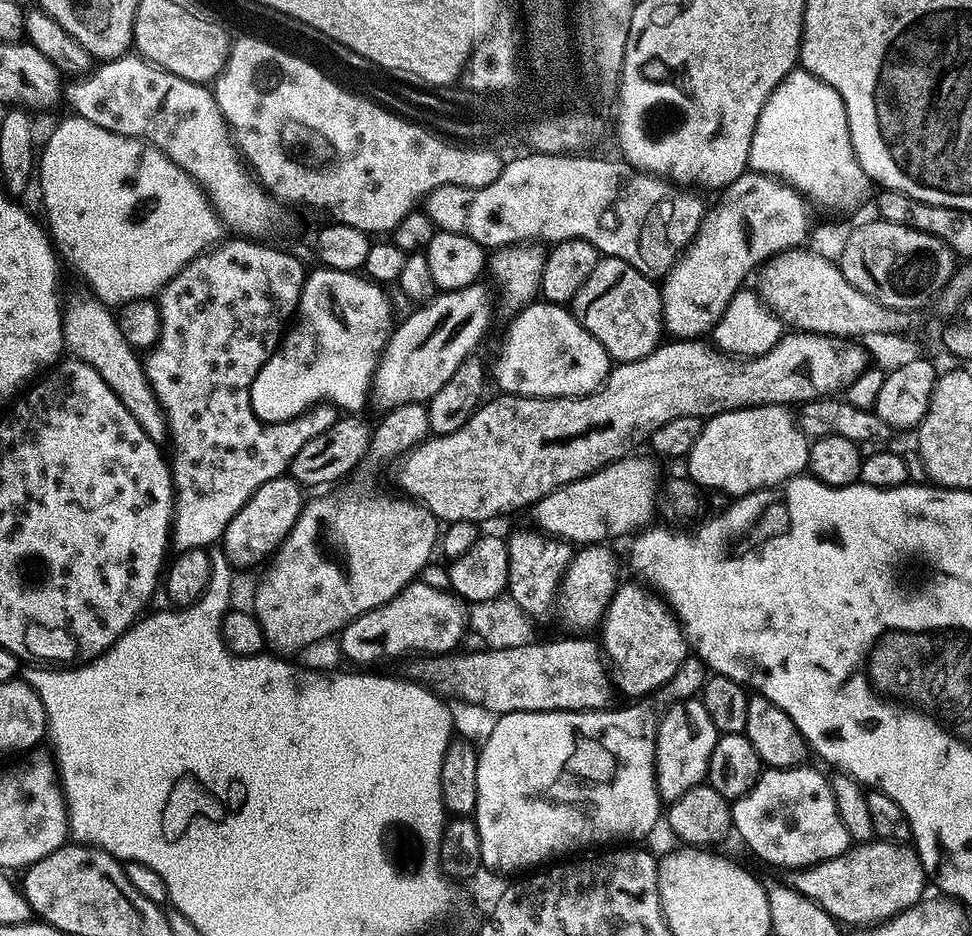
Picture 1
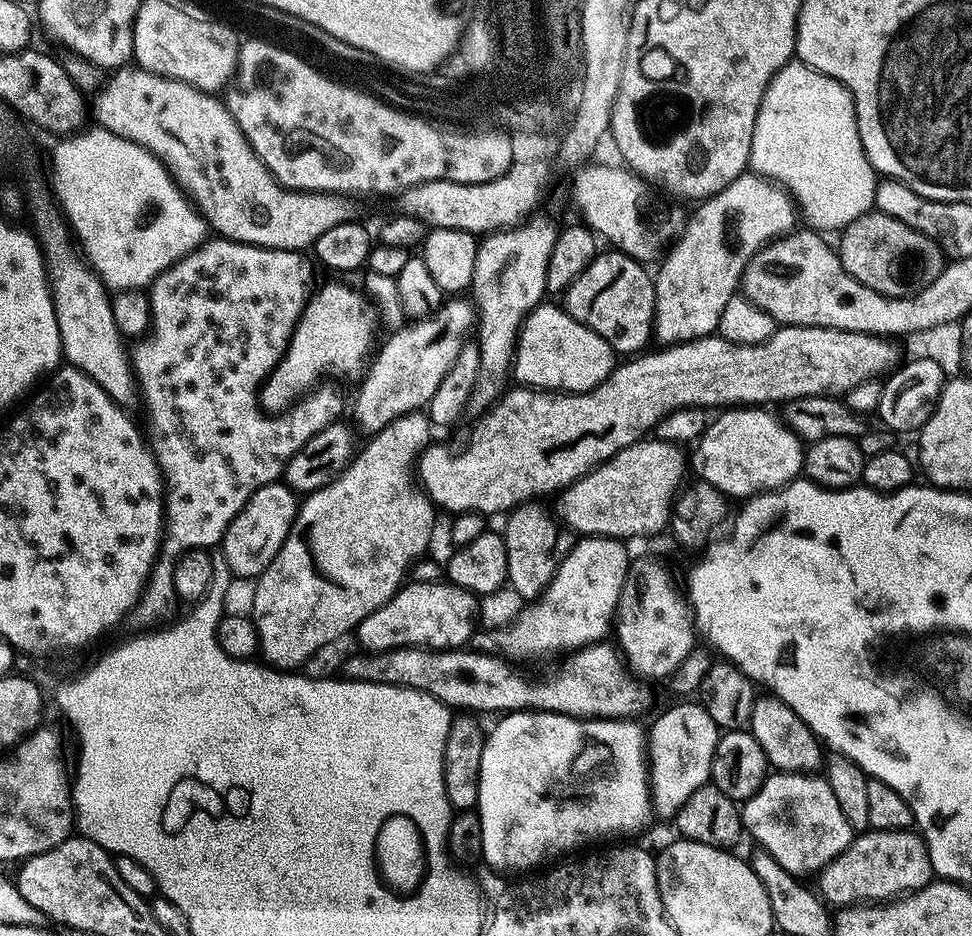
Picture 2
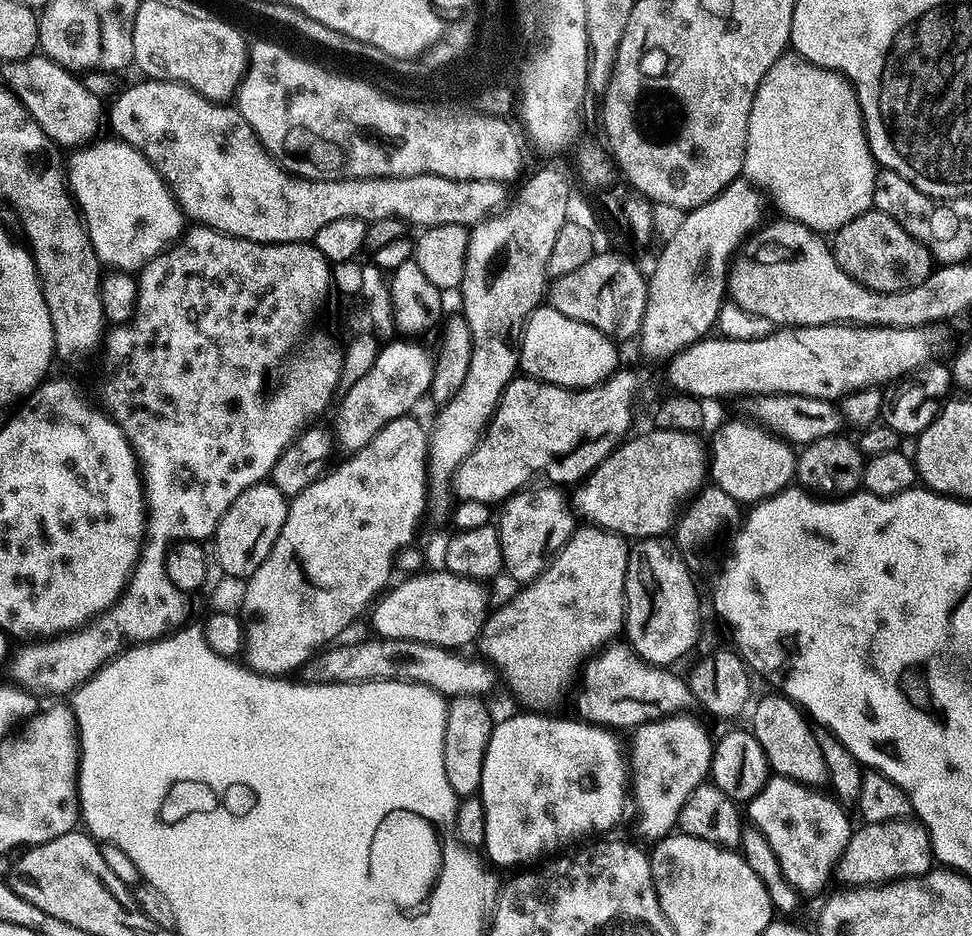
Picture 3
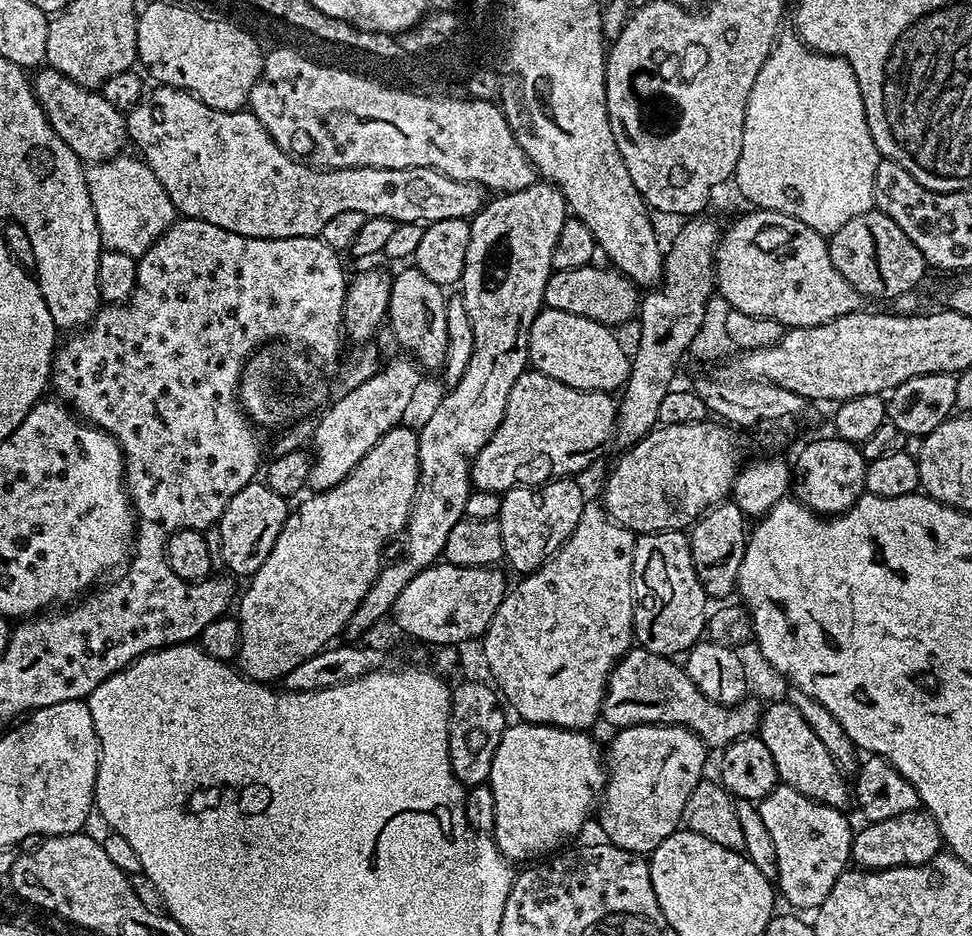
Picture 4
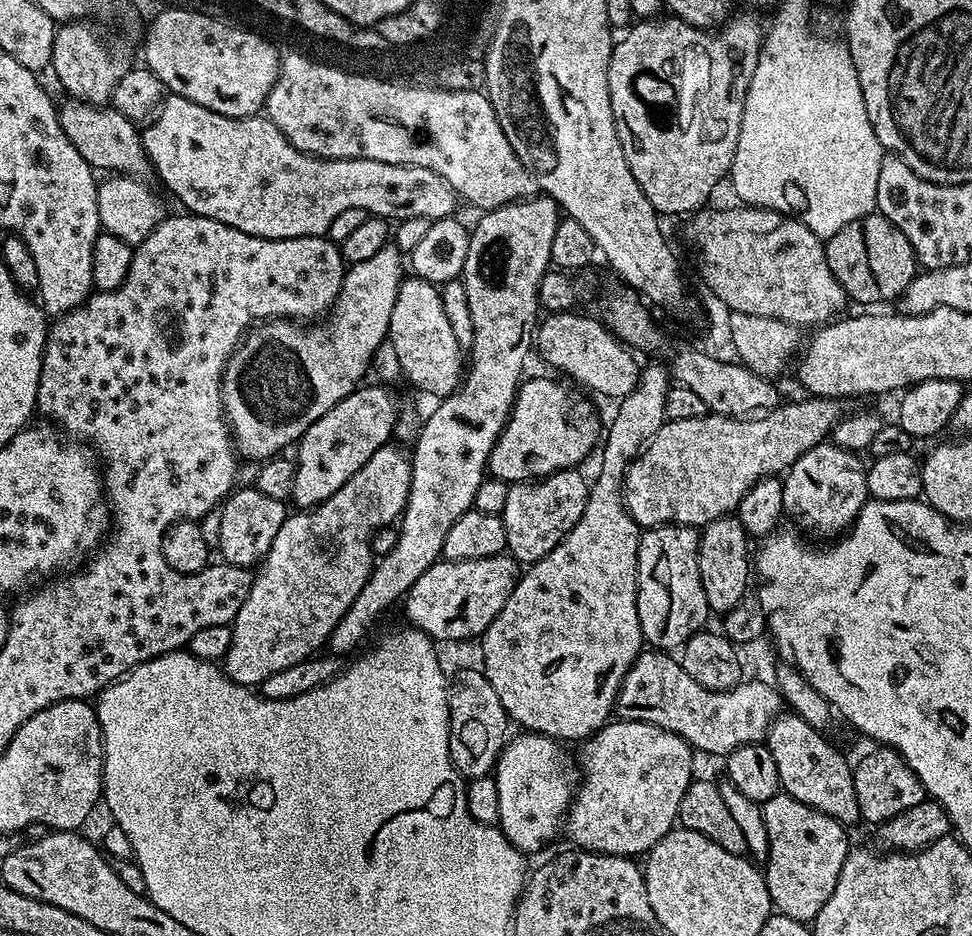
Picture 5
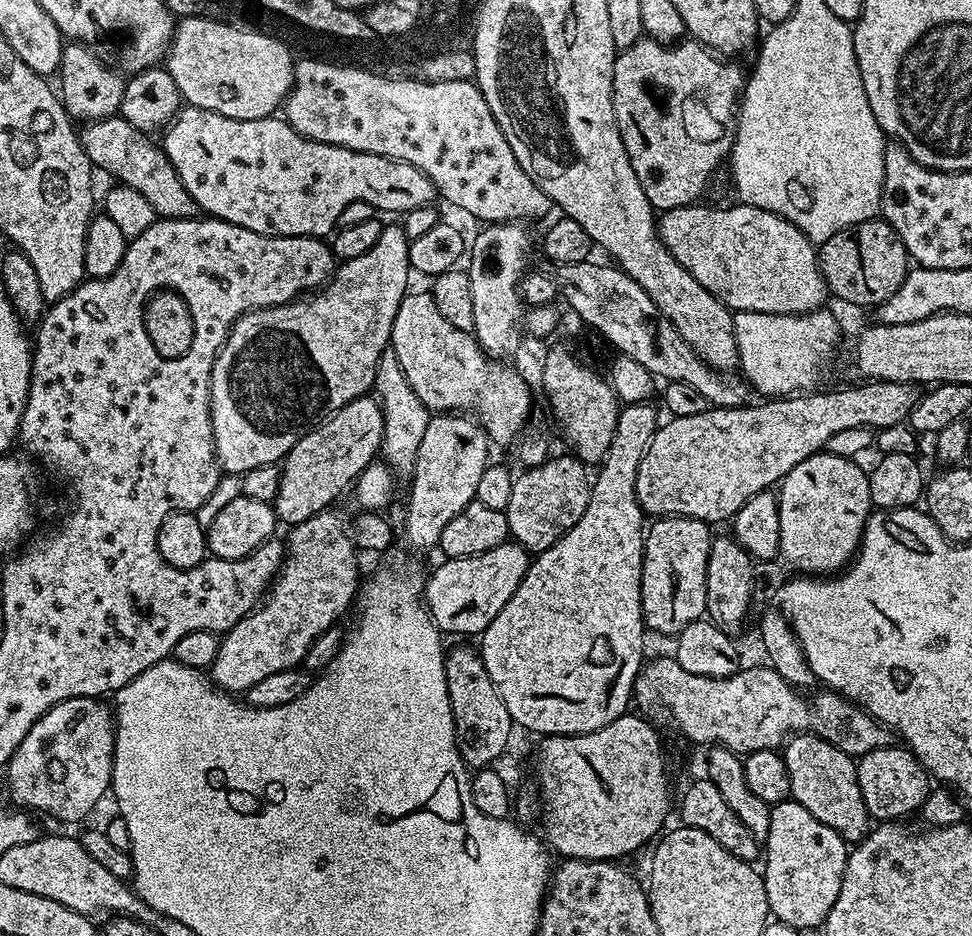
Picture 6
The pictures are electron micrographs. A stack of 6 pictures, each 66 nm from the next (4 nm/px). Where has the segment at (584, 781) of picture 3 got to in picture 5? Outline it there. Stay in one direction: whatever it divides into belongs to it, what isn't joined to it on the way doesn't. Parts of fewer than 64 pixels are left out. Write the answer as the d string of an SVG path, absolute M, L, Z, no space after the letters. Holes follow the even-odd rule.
M525 731L524 736L513 735L505 743L495 763L494 775L498 786L498 825L504 837L506 837L518 851L531 854L539 848L544 848L556 835L561 835L562 825L565 823L568 809L574 799L574 783L572 784L572 772L574 776L574 760L568 757L568 752L563 743L552 740L549 736L540 736L536 732Z

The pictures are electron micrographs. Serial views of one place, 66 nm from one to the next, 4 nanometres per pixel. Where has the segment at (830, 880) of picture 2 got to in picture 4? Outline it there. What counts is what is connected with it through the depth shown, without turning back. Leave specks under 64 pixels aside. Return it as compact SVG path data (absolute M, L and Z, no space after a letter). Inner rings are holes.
M923 807L910 810L906 814L894 814L894 818L873 820L863 825L865 828L852 837L851 863L860 870L881 872L898 866L918 866L930 862L940 851L942 841L938 822Z

